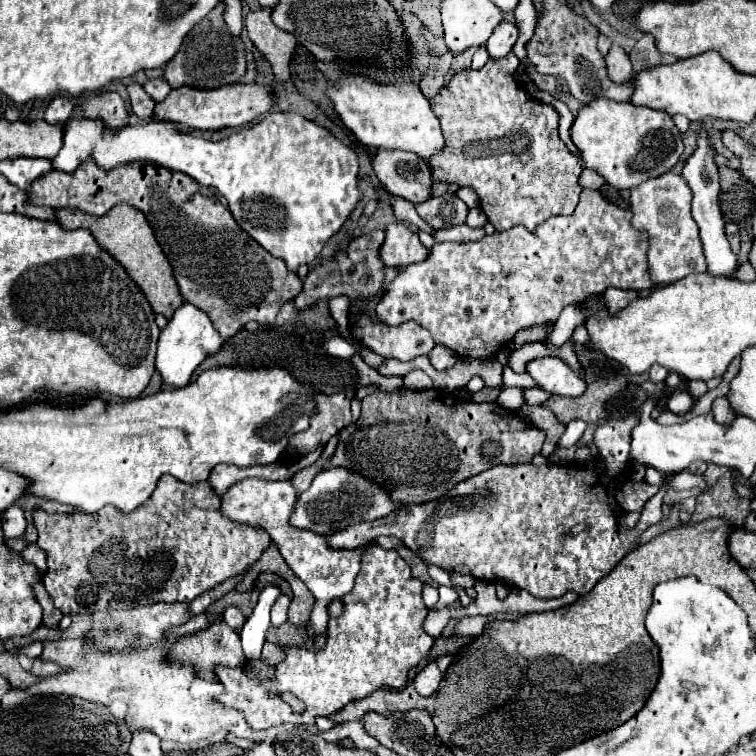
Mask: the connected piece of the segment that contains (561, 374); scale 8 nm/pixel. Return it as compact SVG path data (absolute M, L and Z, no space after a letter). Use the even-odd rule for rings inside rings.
M540 357L526 363L526 373L540 385L542 391L558 397L578 397L586 385L582 375L574 373L562 359Z

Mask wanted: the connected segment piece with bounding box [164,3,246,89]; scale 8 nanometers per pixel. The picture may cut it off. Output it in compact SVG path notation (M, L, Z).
M222 3L218 7L214 7L212 13L208 13L208 17L204 17L204 21L200 21L192 33L188 33L180 53L176 53L176 57L166 65L164 79L170 83L170 87L190 85L190 87L198 87L198 89L200 87L214 89L220 85L236 83L244 75L244 69L246 69L244 45L240 39L234 39L230 35L228 27L224 25L224 19L222 19L222 9L224 9Z

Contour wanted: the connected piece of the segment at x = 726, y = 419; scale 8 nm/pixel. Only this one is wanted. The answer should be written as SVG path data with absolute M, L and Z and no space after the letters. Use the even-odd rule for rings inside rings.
M724 397L716 399L714 405L712 405L712 415L714 415L714 419L716 419L720 425L730 425L730 423L738 417L738 415L732 413L732 411L734 411L734 409L732 409L730 401L724 399Z

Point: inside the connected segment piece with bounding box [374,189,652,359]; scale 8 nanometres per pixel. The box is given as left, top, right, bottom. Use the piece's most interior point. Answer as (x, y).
(473, 297)

